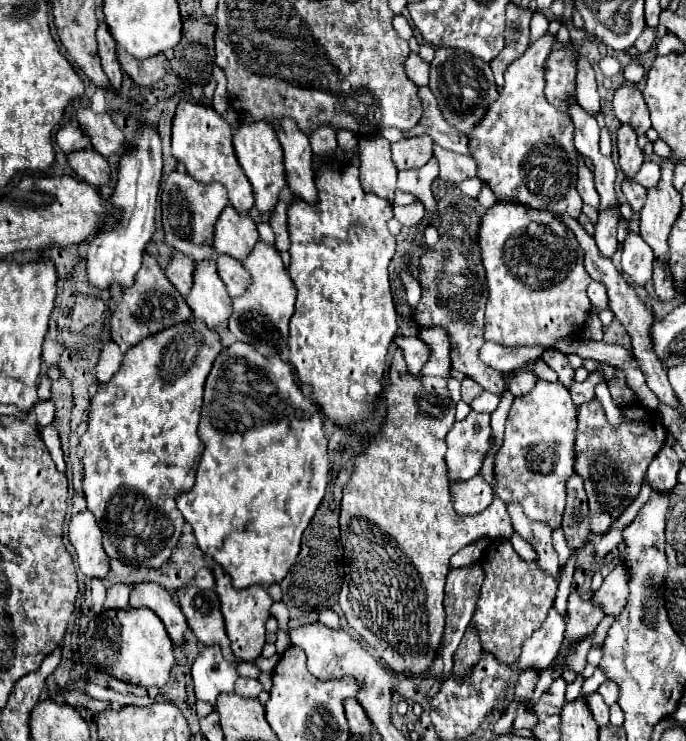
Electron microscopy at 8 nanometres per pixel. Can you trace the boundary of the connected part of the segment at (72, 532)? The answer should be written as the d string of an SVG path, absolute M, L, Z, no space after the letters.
M84 510L70 518L68 540L76 550L78 566L88 578L106 578L110 570L110 558L102 548L102 532L94 516Z

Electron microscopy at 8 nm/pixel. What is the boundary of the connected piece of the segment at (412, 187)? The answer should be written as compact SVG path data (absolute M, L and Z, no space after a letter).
M432 158L426 166L420 169L410 169L398 172L397 188L412 194L418 194L418 198L424 200L425 208L432 213L431 223L438 229L440 225L437 201L435 201L431 186L439 175L439 166Z

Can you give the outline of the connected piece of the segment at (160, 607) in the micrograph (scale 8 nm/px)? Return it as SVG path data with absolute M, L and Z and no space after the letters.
M154 582L134 584L128 608L150 608L162 620L170 640L174 644L184 642L184 632L188 630L188 622L184 620L184 614L174 602L174 598L160 584Z

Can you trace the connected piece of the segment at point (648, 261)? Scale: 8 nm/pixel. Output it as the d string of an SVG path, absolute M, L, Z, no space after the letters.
M628 230L622 244L622 270L634 284L646 284L652 280L652 250L632 230Z

